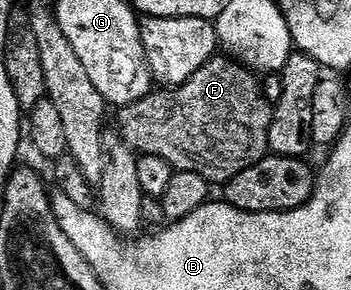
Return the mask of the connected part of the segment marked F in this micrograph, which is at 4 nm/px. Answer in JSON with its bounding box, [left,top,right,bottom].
[116,56,273,184]

